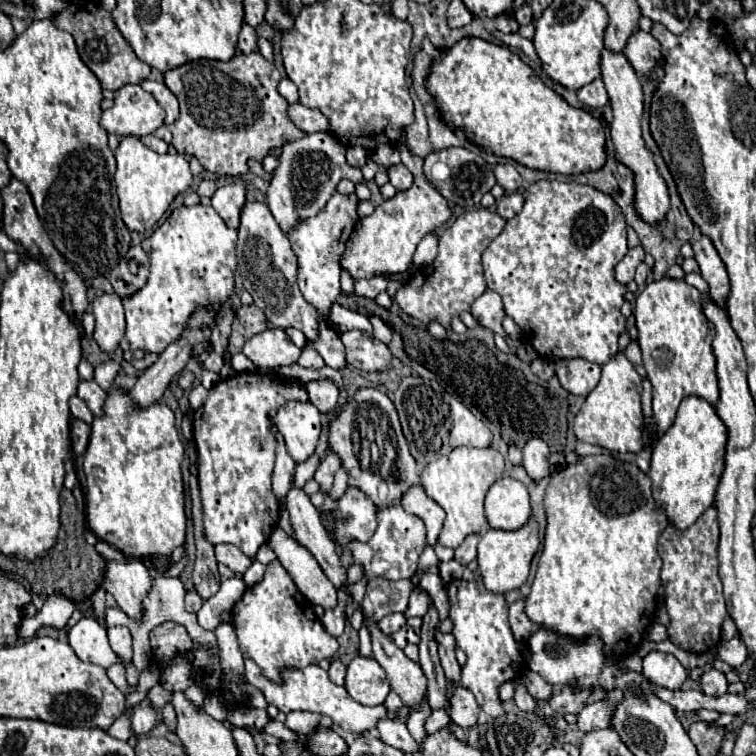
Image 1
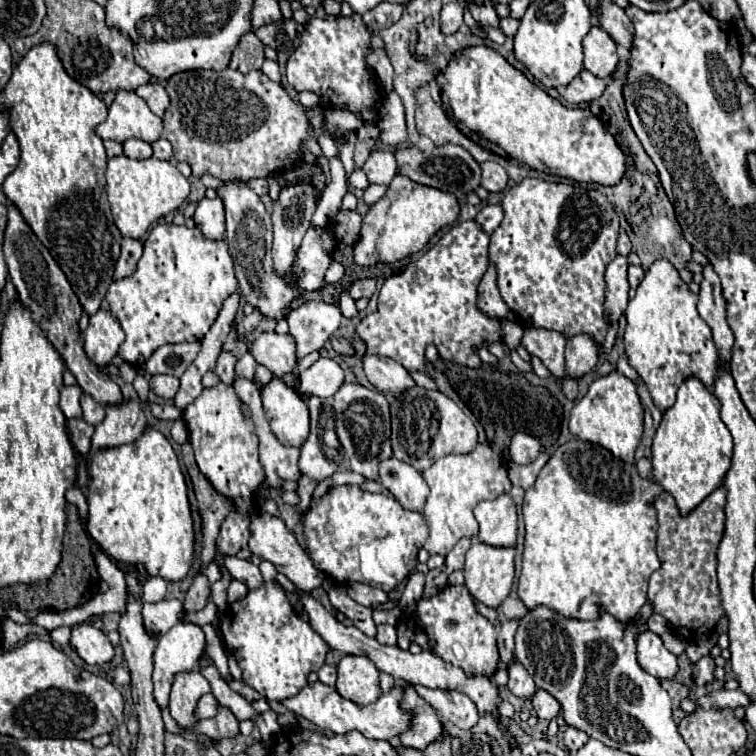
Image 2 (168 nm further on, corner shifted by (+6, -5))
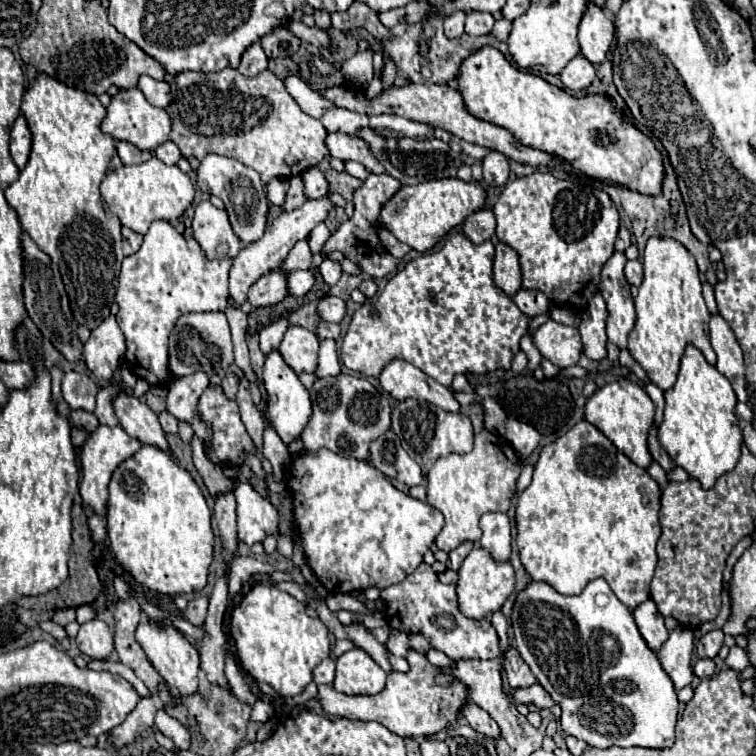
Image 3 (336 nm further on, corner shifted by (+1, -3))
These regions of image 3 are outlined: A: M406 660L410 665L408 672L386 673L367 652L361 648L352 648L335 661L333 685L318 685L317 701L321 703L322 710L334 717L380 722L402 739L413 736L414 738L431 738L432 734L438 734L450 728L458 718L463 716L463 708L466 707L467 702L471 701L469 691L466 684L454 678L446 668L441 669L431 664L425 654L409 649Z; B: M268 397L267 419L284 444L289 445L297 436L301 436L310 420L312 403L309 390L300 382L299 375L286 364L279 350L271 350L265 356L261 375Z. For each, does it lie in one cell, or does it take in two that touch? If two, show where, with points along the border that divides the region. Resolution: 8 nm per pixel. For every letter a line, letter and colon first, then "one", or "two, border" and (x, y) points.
A: two, border (387, 673), (384, 687), (372, 694), (342, 693), (337, 691), (333, 685)
B: one

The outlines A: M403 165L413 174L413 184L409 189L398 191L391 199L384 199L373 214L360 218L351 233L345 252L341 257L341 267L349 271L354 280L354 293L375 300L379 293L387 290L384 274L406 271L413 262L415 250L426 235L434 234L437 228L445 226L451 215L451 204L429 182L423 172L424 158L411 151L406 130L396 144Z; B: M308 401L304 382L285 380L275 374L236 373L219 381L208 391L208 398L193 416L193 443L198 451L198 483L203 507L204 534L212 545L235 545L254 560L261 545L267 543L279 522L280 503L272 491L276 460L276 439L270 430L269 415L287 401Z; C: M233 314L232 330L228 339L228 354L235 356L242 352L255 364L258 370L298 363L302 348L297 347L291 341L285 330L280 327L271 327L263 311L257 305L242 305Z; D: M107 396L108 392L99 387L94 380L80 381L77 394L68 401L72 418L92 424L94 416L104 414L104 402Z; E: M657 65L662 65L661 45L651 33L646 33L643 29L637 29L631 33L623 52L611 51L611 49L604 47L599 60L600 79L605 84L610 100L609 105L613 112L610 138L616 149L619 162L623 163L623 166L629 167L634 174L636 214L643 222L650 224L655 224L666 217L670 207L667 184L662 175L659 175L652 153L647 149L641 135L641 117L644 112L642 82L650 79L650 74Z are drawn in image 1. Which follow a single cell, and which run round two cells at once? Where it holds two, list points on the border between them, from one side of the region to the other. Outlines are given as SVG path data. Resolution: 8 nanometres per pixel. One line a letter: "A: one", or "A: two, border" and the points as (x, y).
A: two, border (383, 275), (376, 274), (354, 280)
B: one
C: two, border (270, 326), (254, 334), (244, 344), (241, 349), (242, 351)
D: two, border (76, 395), (82, 400), (93, 416)
E: two, border (624, 51), (630, 65), (643, 79)

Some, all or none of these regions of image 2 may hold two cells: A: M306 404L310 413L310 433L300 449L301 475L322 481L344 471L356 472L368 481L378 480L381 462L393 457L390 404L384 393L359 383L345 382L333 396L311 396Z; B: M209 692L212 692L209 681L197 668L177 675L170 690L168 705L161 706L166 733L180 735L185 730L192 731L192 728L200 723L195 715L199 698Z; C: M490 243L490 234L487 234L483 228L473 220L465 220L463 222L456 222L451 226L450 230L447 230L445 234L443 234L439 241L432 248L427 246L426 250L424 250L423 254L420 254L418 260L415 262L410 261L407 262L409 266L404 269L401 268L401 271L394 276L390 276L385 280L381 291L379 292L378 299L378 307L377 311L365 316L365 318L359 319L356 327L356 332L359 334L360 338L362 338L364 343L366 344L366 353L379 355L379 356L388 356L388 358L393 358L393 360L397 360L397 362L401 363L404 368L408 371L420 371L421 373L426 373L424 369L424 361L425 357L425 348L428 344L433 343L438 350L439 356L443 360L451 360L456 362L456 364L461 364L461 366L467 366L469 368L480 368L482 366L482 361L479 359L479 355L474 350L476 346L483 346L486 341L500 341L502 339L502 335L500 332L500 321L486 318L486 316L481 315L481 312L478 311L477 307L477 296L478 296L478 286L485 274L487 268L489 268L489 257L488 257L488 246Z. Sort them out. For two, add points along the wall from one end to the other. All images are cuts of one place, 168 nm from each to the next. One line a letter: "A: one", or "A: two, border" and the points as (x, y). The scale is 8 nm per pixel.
A: one
B: two, border (167, 706), (170, 716), (184, 730)
C: one

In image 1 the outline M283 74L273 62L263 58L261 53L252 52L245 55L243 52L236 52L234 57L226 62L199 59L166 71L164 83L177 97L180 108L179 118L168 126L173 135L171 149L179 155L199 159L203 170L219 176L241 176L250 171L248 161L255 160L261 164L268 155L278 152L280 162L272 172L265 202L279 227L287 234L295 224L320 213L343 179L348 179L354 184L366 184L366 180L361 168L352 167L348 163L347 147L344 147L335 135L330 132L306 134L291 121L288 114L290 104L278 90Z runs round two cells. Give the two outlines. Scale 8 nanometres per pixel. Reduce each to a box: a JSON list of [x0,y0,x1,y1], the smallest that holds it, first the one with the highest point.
[[164,52,306,176],[265,132,366,234]]

